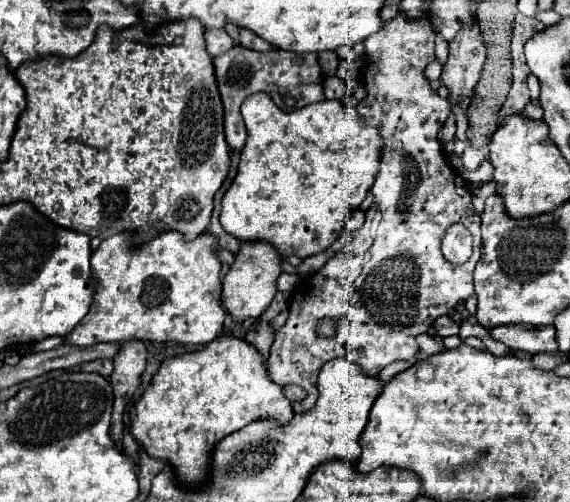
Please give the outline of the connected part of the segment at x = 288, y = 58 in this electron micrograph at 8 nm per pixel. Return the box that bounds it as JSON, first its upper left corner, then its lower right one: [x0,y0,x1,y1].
[215,45,325,149]

